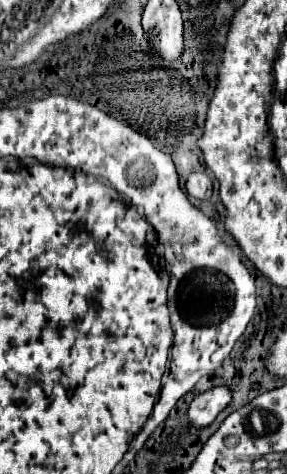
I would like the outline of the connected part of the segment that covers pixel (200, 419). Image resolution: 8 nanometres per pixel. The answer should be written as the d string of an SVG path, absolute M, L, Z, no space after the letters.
M213 387L205 393L195 395L187 409L187 421L195 429L203 429L215 421L215 417L231 403L231 389L229 387Z

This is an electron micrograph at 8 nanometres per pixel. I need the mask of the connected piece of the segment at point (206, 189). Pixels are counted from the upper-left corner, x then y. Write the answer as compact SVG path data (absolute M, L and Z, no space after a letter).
M195 171L187 177L187 183L185 183L185 189L191 197L197 197L197 199L209 199L211 197L211 191L213 191L213 181L207 173L203 171Z

